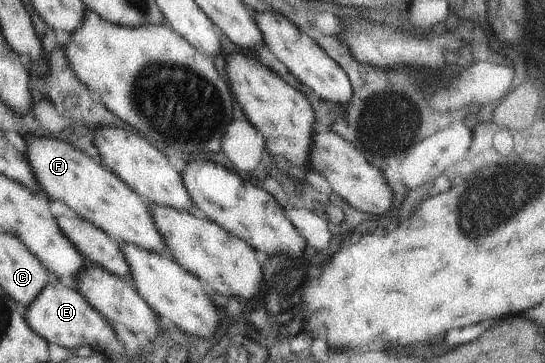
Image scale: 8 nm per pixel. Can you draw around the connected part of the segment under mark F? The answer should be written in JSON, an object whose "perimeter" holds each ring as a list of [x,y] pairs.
{"perimeter":[[[28,134],[22,135],[22,138],[26,143],[26,151],[22,155],[26,155],[26,163],[34,171],[32,175],[36,177],[36,183],[40,183],[40,192],[44,192],[49,201],[64,203],[118,242],[132,243],[152,253],[170,254],[164,237],[152,219],[149,201],[126,187],[126,183],[106,166],[96,163],[86,153],[59,140],[56,135],[36,137]]]}

